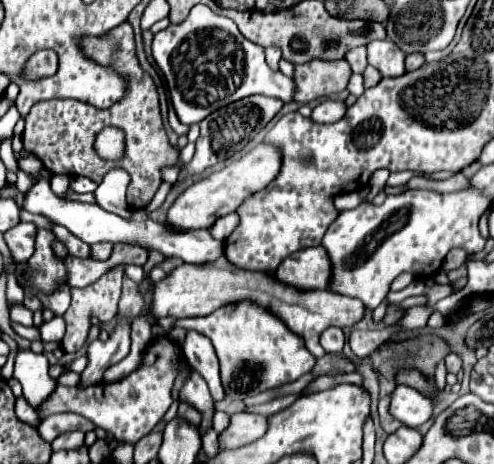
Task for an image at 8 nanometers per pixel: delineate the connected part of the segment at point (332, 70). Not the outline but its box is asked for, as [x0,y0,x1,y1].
[292,59,352,103]

